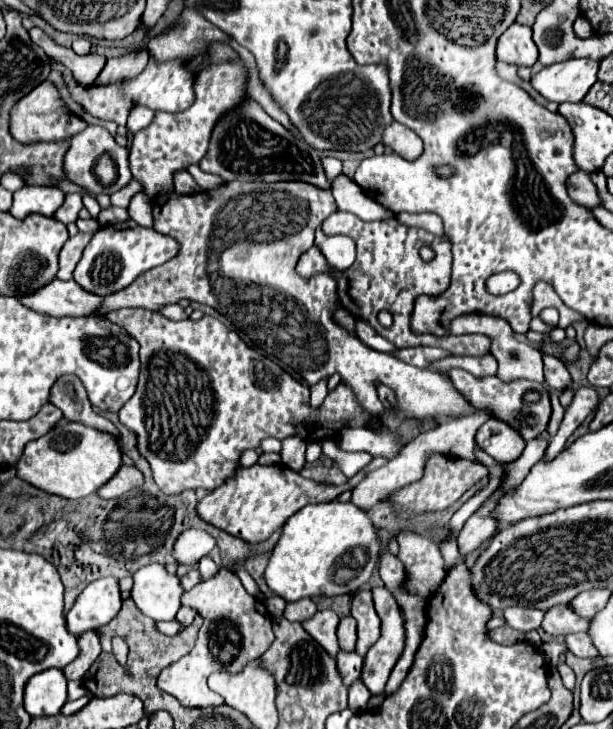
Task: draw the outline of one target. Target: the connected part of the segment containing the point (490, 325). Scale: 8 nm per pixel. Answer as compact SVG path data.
M460 316L458 320L454 320L454 334L484 334L492 340L492 354L498 360L498 378L502 378L504 382L510 380L518 380L518 378L528 378L528 380L536 380L536 382L544 382L544 374L542 374L542 352L538 348L534 348L528 342L520 342L514 338L512 328L506 324L506 320L496 318L496 316Z

